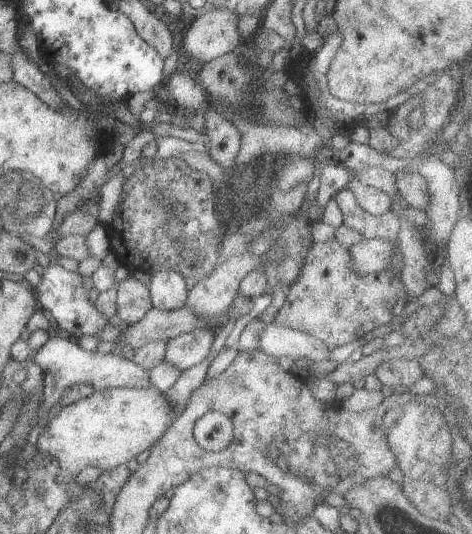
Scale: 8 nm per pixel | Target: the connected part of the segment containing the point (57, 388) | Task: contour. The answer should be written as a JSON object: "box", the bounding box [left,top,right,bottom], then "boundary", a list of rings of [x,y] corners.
{"box":[29,332,152,422],"boundary":[[[51,332],[47,342],[39,350],[33,350],[29,358],[33,358],[35,363],[41,367],[44,384],[49,392],[43,398],[43,402],[39,404],[39,418],[44,422],[63,392],[69,389],[69,386],[75,386],[77,383],[85,382],[97,392],[114,388],[146,389],[152,387],[148,370],[123,357],[117,351],[112,353],[85,351],[75,339],[57,332]]]}

